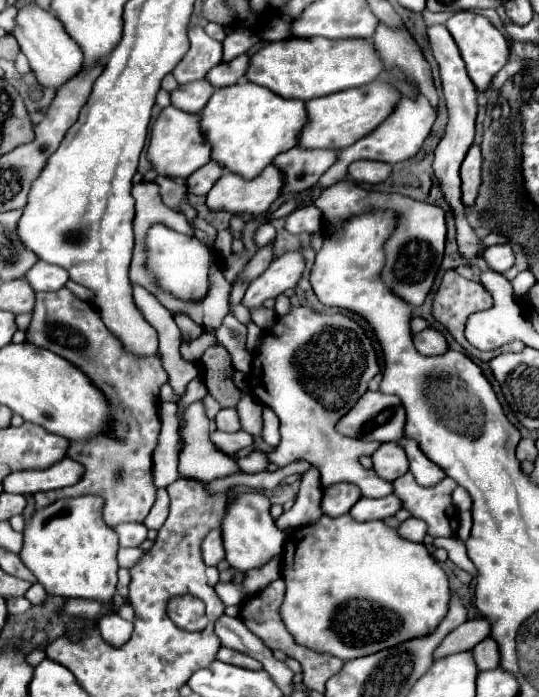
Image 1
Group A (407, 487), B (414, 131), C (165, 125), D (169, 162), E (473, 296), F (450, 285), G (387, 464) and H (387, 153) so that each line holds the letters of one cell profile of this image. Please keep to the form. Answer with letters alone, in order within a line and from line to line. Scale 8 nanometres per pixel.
A
B H
C D
E F
G

